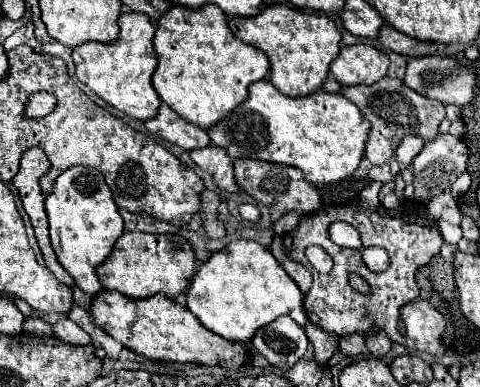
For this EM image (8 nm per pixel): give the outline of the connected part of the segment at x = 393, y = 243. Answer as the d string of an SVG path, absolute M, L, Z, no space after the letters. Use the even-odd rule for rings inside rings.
M333 205L333 207L325 207L319 209L321 213L309 215L305 219L301 219L301 223L283 235L283 243L285 249L289 253L289 257L293 261L299 261L301 265L311 269L313 275L313 285L309 289L309 293L305 295L305 313L307 319L325 329L327 333L333 333L337 337L341 335L351 335L351 333L361 333L371 325L377 325L381 329L385 329L385 333L399 345L413 349L413 351L427 351L431 355L443 355L443 343L437 341L413 341L411 337L407 339L407 333L403 333L403 323L401 323L401 307L407 303L413 303L415 299L421 299L419 287L415 283L415 271L423 265L427 265L431 261L431 257L435 257L443 245L443 237L439 233L437 227L425 227L425 225L417 225L417 223L405 223L399 219L391 219L391 217L383 217L379 213L359 213L359 209L351 209L351 205ZM327 219L343 219L347 223L351 223L353 227L357 227L359 237L363 247L383 247L389 253L389 267L381 273L371 271L363 257L361 257L361 249L347 249L347 247L339 247L333 245L333 241L327 237ZM305 245L319 245L323 247L331 259L333 259L333 269L329 275L321 275L317 273L305 257ZM349 273L359 273L365 281L369 281L371 285L371 295L363 297L361 293L357 293L351 285L349 285Z

